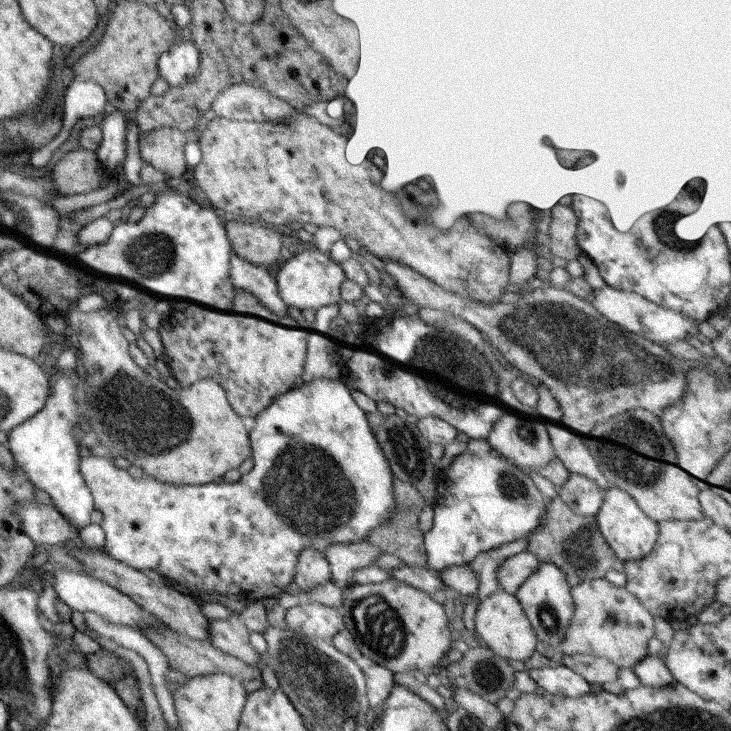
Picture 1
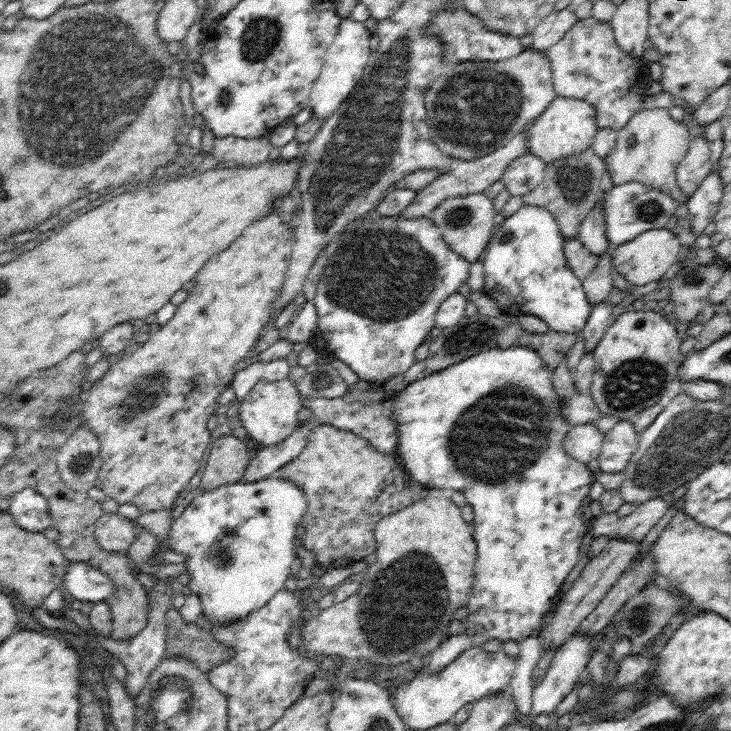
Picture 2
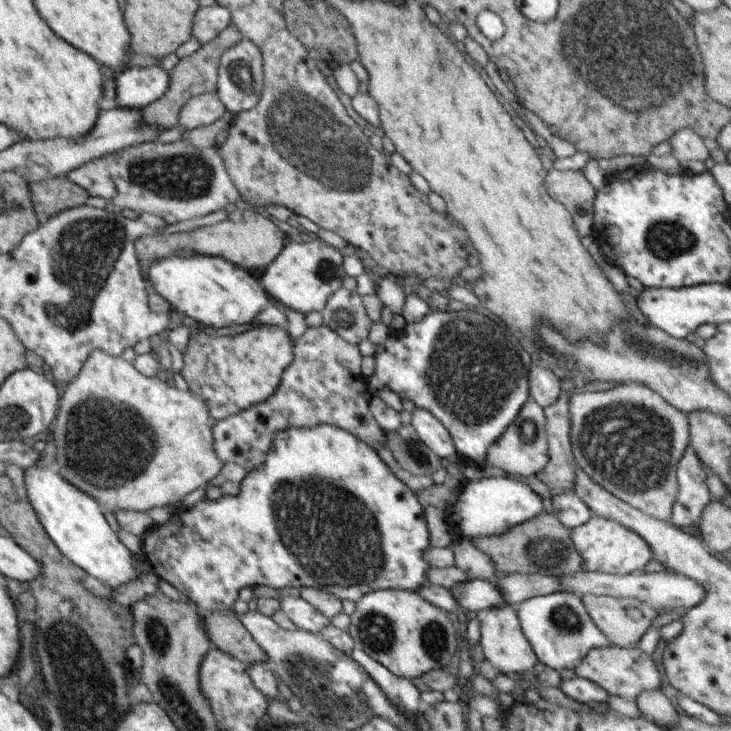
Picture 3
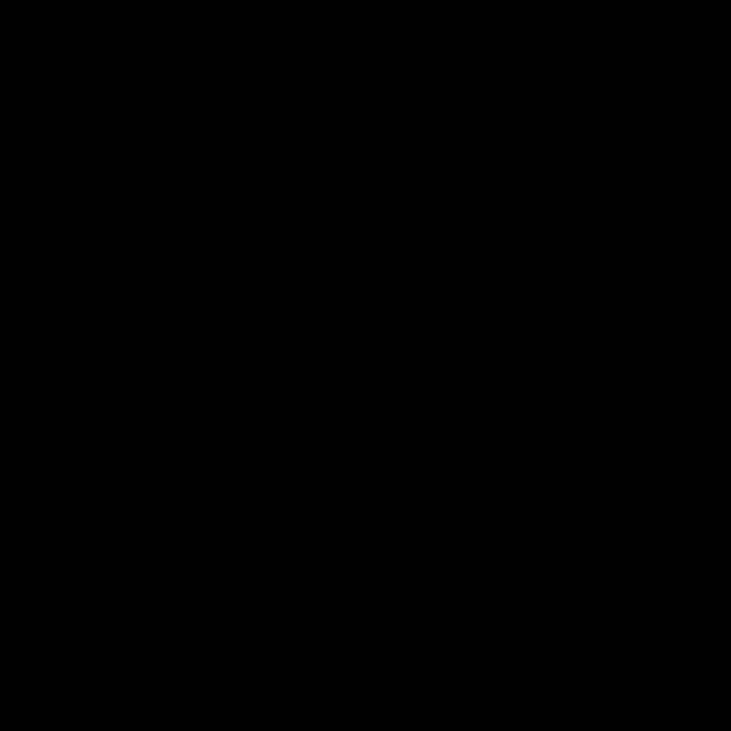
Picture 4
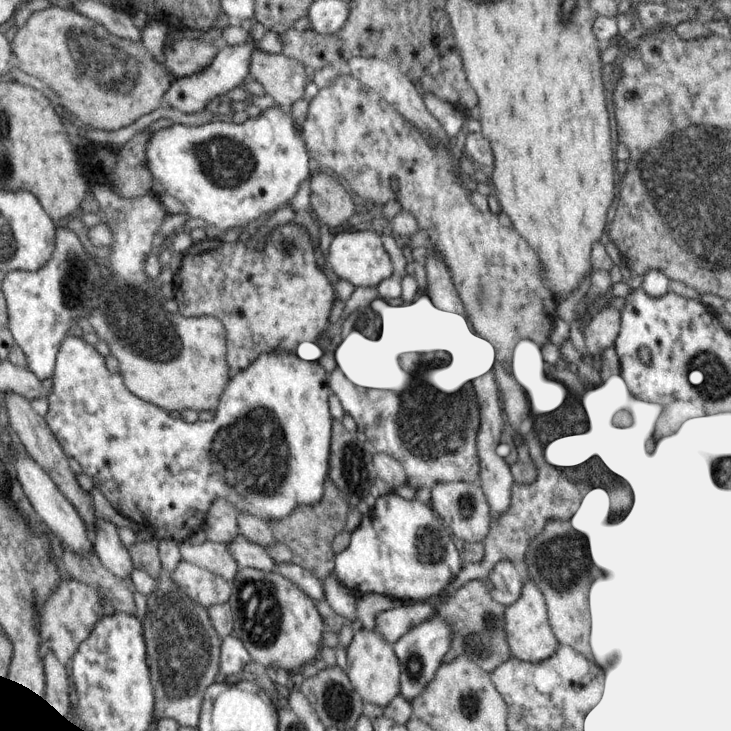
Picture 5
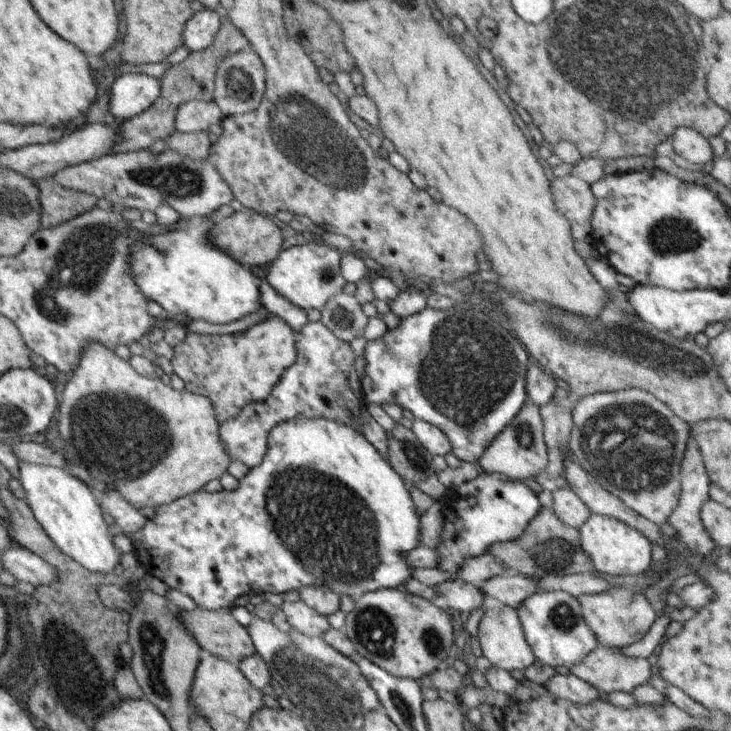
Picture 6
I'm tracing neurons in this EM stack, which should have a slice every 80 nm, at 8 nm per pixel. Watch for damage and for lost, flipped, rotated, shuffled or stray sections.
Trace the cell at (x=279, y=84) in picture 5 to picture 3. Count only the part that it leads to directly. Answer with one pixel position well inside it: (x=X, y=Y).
(x=203, y=110)

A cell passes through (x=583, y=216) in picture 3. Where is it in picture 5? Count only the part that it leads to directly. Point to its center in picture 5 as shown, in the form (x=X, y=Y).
(x=603, y=329)

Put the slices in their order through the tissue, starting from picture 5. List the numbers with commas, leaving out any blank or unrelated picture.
5, 1, 2, 6, 3

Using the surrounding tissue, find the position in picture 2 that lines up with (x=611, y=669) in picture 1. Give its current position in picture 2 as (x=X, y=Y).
(x=698, y=154)

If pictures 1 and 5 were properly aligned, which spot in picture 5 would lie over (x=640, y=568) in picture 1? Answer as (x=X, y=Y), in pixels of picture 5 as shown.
(x=519, y=673)

